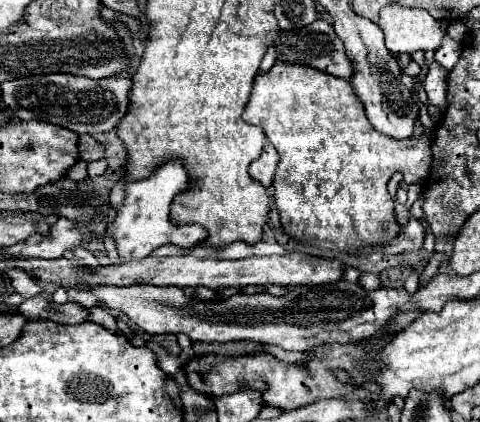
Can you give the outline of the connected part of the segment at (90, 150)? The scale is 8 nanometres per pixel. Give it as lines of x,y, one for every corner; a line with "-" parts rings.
81,136
79,138
79,154
81,154
81,160
93,162
93,160
103,158
103,146
99,146
95,142
85,142
83,136

